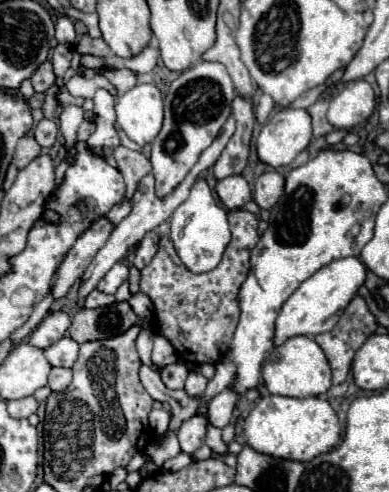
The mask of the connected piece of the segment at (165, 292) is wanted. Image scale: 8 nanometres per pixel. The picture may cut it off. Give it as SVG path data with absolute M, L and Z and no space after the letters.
M231 210L229 212L231 224L231 242L225 248L223 260L217 268L205 274L189 272L183 262L179 260L175 246L169 238L161 238L159 252L155 258L141 270L139 288L153 300L155 318L159 320L155 332L169 338L173 348L177 350L179 358L189 364L205 364L205 362L219 362L233 338L233 332L239 322L239 290L249 274L249 256L255 244L259 242L257 236L257 218L247 210Z

